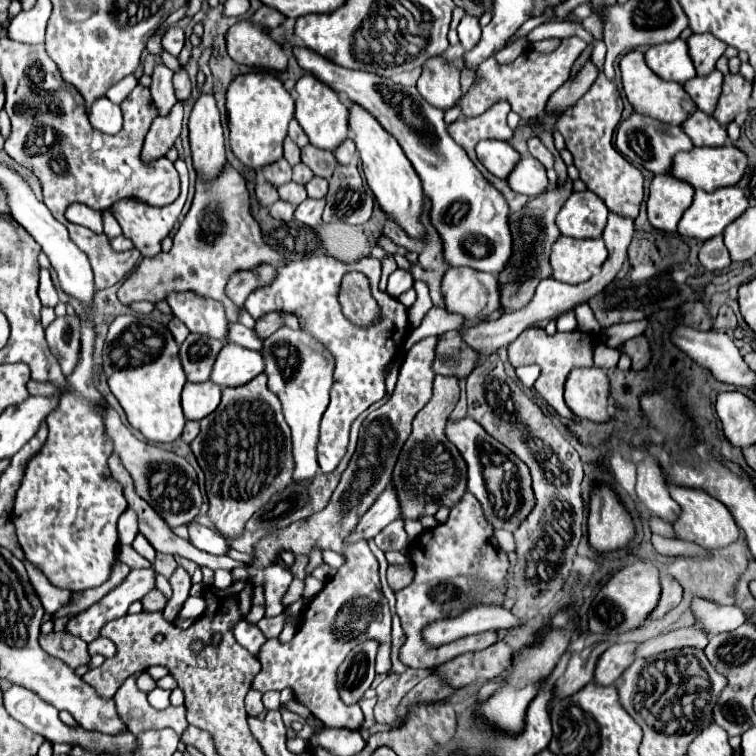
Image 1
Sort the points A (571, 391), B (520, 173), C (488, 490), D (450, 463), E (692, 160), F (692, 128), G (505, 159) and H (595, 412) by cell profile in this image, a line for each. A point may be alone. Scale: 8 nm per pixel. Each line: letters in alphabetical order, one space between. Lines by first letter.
A H
B
C
D
E
F
G

